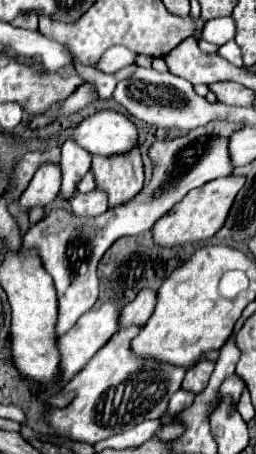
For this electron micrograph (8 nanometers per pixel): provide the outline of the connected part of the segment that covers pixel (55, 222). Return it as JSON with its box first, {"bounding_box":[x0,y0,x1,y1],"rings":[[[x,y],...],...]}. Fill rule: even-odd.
{"bounding_box":[24,121,240,335],"rings":[[[210,121],[208,125],[196,127],[186,135],[176,139],[156,141],[148,149],[148,157],[154,165],[152,179],[144,189],[132,197],[130,201],[110,207],[104,215],[98,217],[78,217],[62,207],[52,209],[44,219],[30,225],[24,235],[24,249],[38,247],[42,255],[44,269],[52,275],[56,291],[58,291],[58,325],[56,333],[64,335],[82,313],[94,307],[100,287],[98,287],[98,263],[102,255],[110,249],[110,245],[122,235],[138,235],[154,227],[154,223],[166,215],[188,191],[218,179],[232,175],[234,165],[230,161],[228,143],[232,133],[240,131],[240,123],[228,121]],[[50,227],[58,227],[56,231],[48,231]]]}

